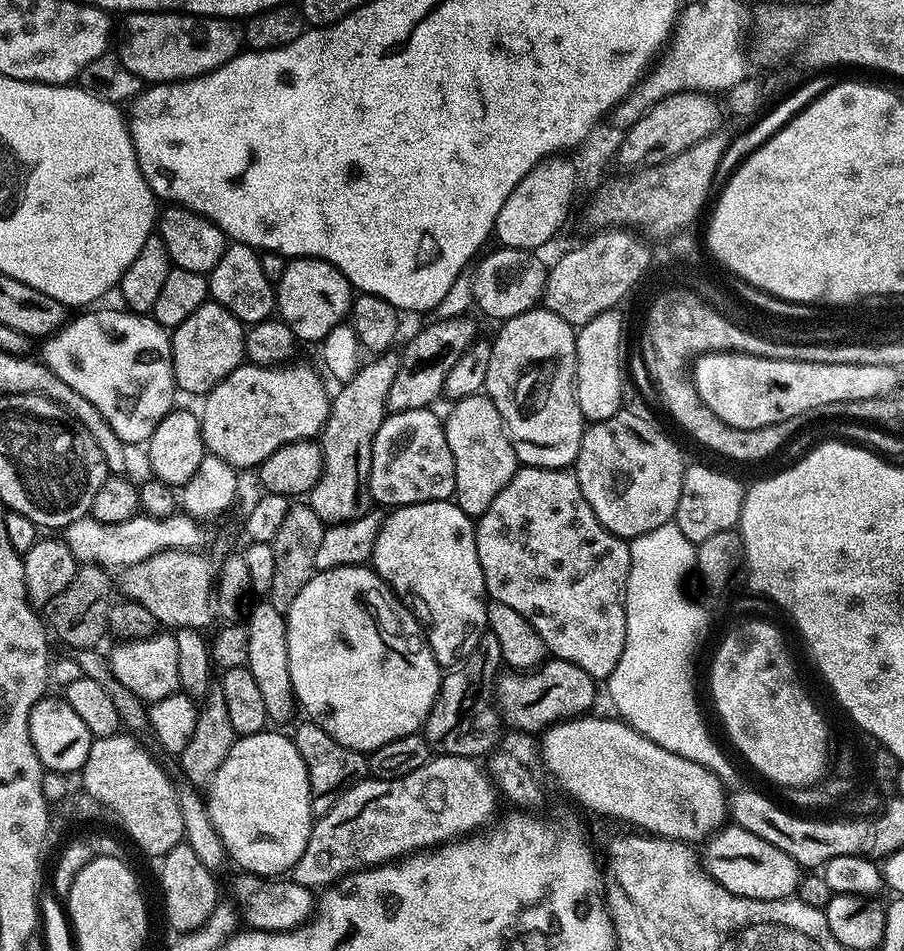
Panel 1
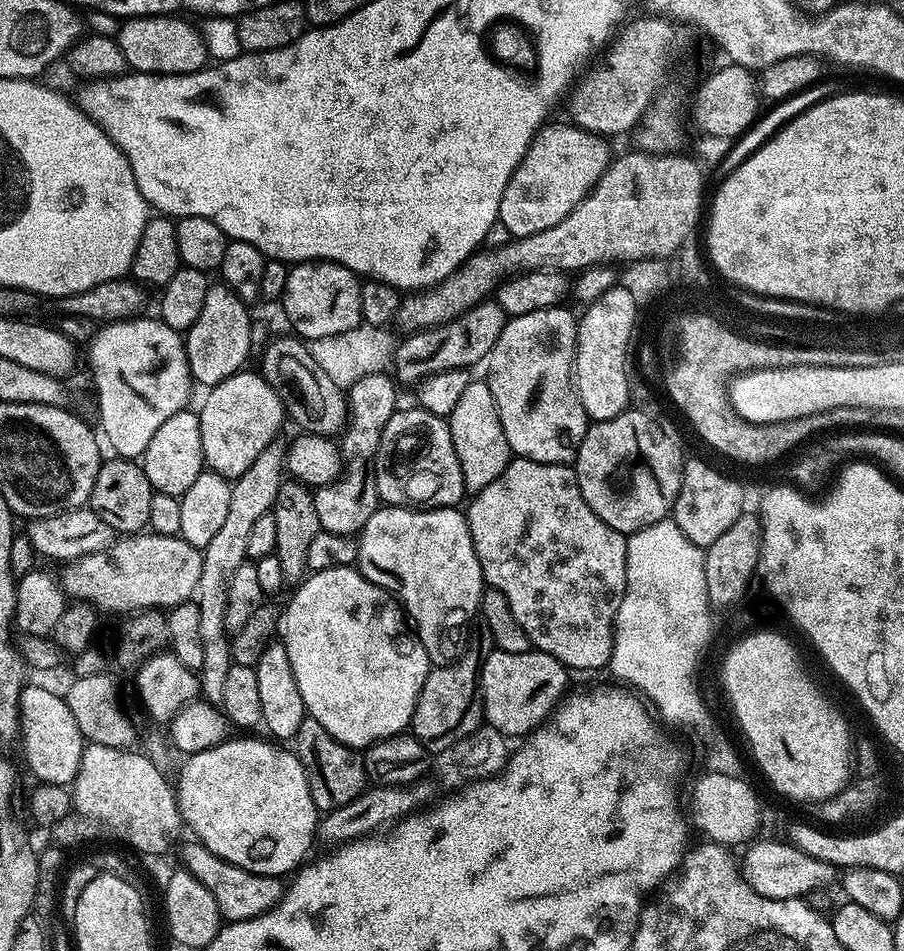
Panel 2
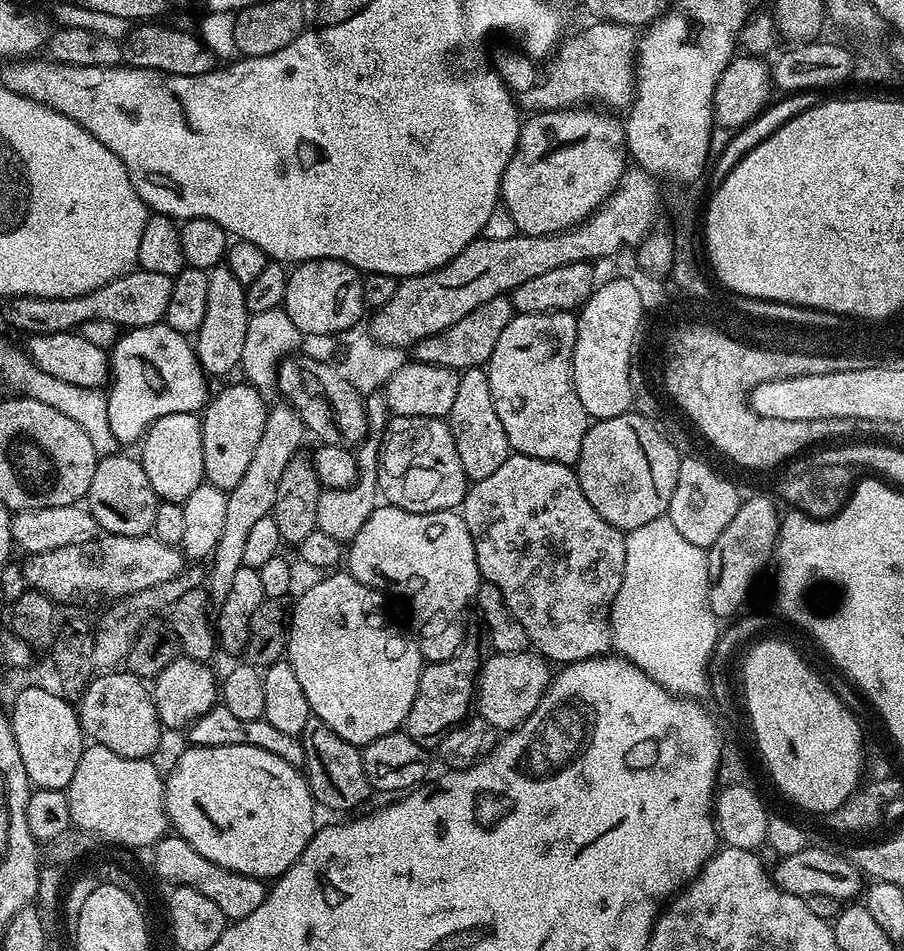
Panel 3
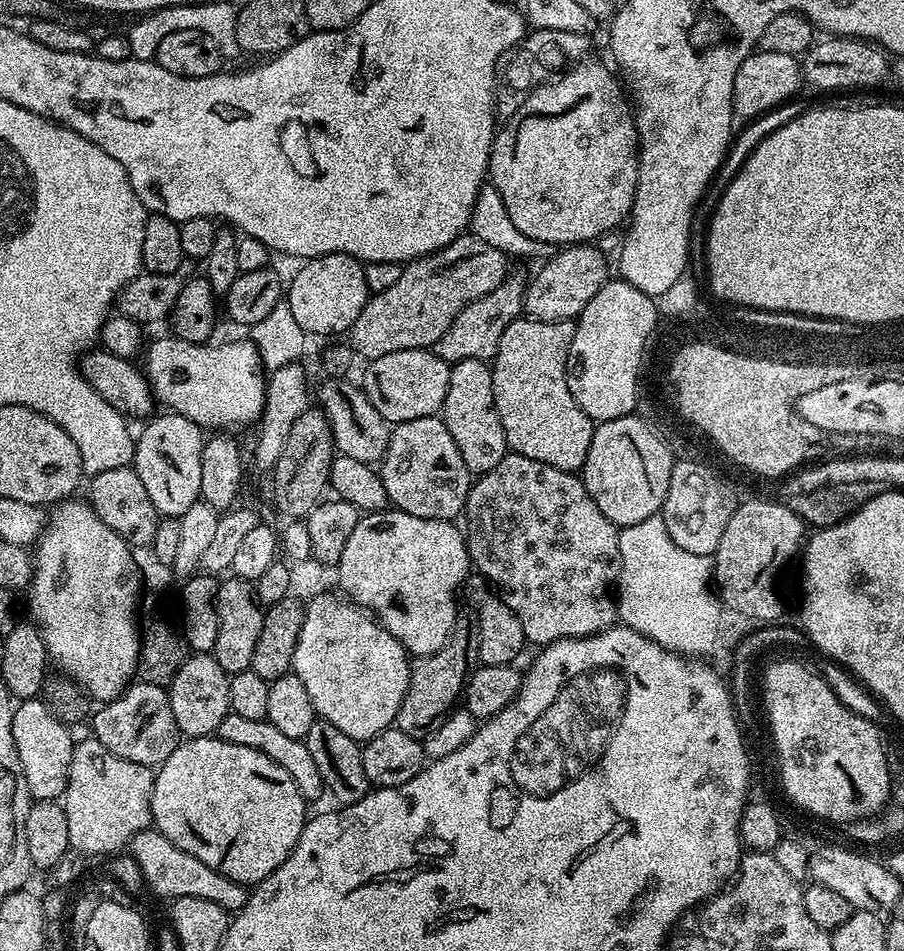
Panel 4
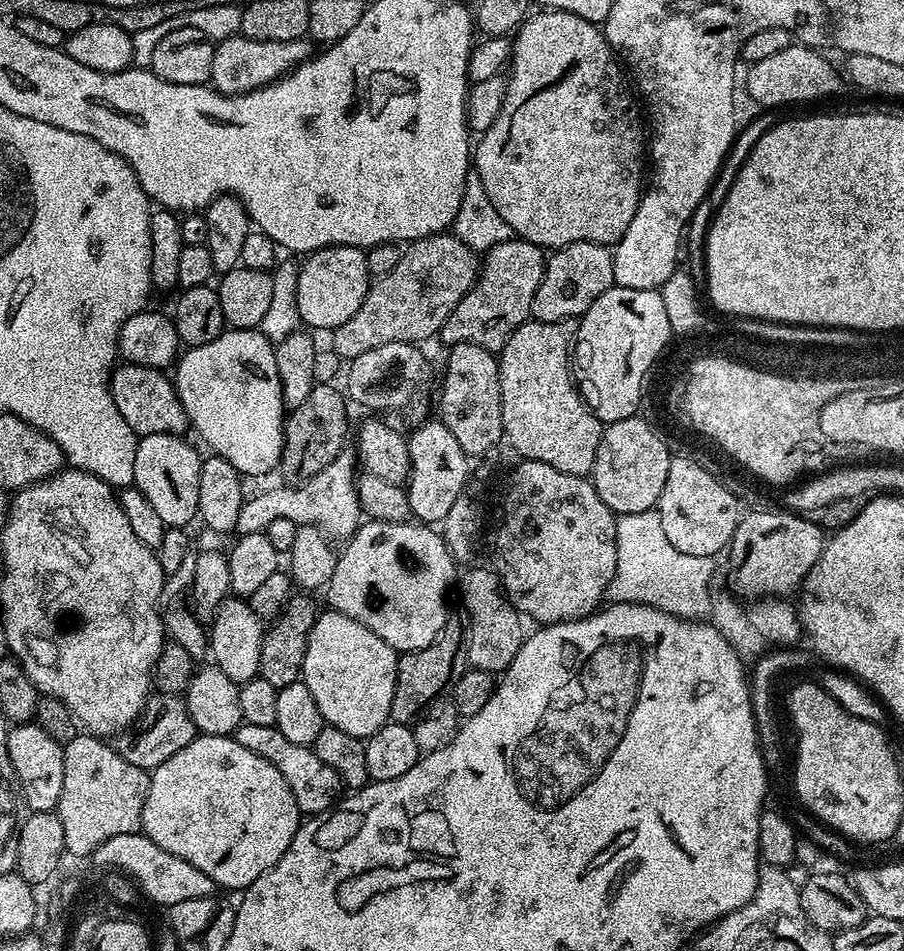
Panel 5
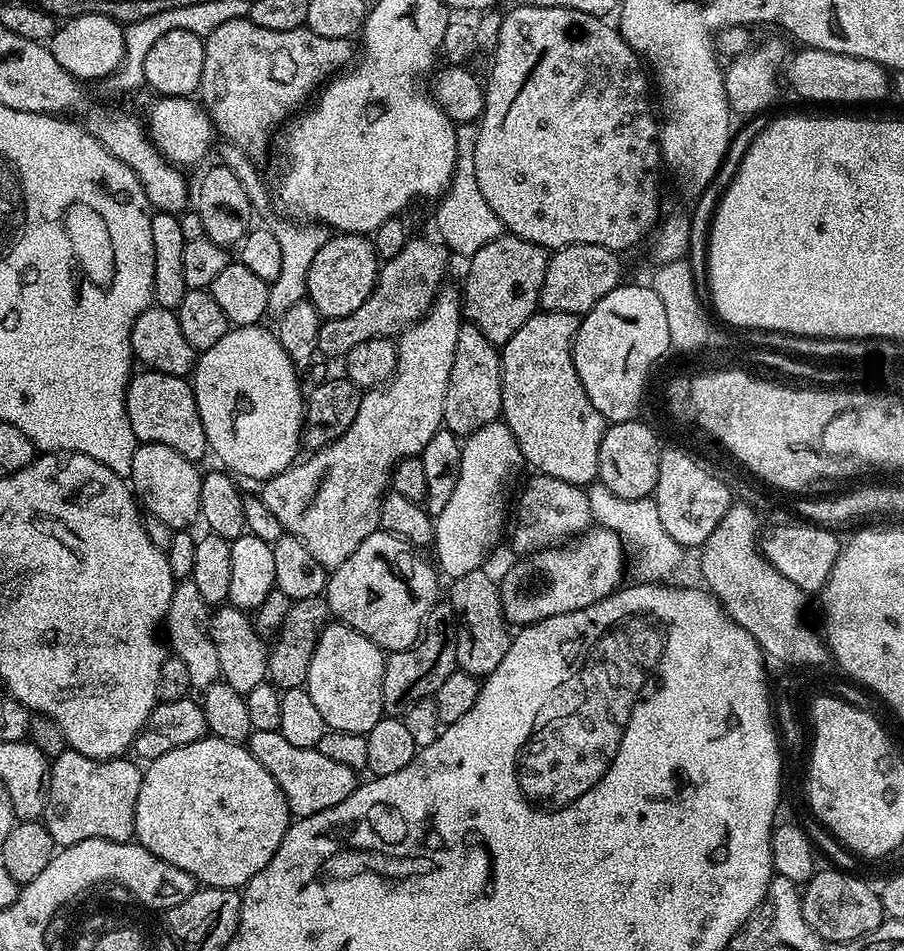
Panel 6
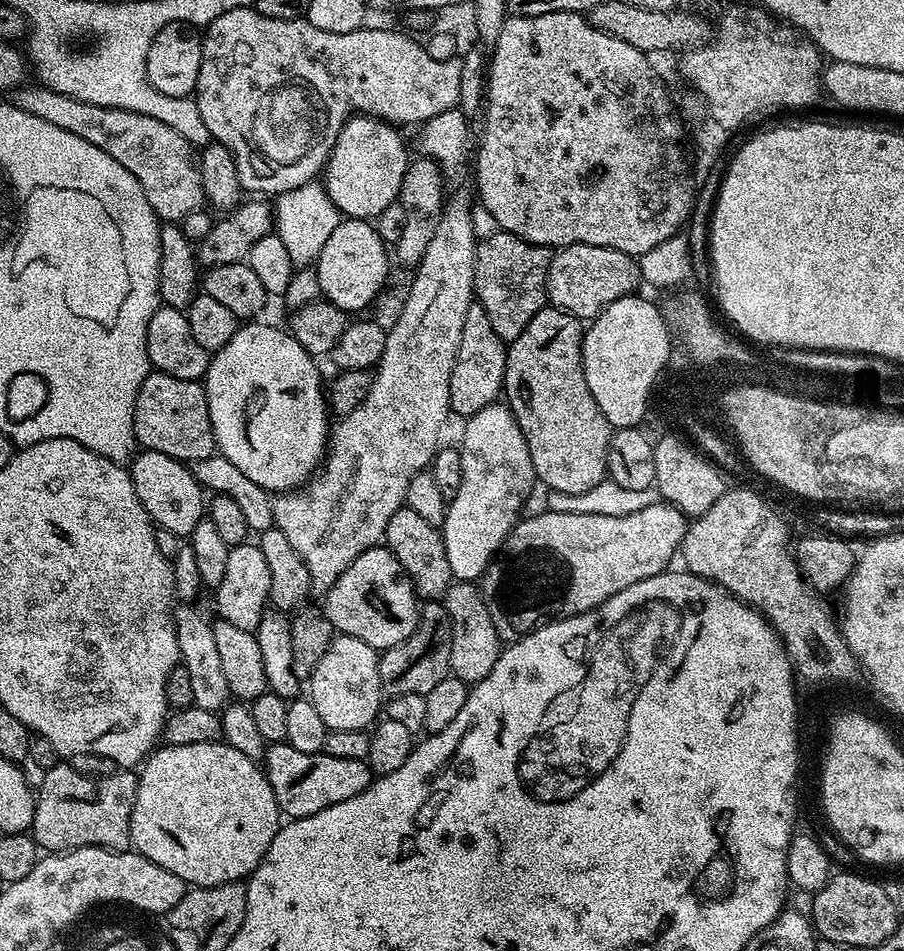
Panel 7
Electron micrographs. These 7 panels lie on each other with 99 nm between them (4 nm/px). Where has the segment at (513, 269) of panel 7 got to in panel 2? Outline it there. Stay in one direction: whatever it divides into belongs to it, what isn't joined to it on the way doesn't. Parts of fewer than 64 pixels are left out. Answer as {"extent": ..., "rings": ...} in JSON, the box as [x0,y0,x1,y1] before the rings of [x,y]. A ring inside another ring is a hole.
{"extent":[394,298,506,385],"rings":[[[489,298],[483,304],[476,304],[470,310],[454,318],[449,324],[440,324],[436,328],[422,328],[408,334],[396,345],[394,376],[401,385],[419,385],[420,381],[446,370],[455,368],[471,369],[472,364],[487,361],[498,334],[502,334],[506,323],[506,313],[495,299]]]}

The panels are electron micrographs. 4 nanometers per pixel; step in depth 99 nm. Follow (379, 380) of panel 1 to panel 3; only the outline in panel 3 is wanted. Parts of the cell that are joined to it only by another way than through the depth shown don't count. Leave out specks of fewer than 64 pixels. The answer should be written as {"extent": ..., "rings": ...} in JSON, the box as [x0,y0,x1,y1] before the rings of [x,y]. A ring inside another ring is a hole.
{"extent":[316,394,390,542],"rings":[[[380,394],[369,395],[365,399],[364,409],[368,419],[368,434],[354,452],[356,457],[356,480],[348,488],[329,488],[321,491],[318,498],[316,526],[322,530],[322,534],[330,534],[330,538],[336,538],[341,542],[351,542],[358,534],[358,530],[362,530],[362,526],[366,526],[366,518],[370,518],[370,514],[378,506],[376,469],[380,459],[382,437],[385,428],[388,427],[390,413],[387,402]]]}

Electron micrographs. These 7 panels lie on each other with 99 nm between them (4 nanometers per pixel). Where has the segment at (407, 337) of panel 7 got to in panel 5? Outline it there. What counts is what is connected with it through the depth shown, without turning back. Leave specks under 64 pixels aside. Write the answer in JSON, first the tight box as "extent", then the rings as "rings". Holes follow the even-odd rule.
{"extent":[236,450,362,538],"rings":[[[348,450],[339,452],[334,462],[330,462],[326,470],[318,470],[314,478],[297,483],[295,486],[284,486],[288,488],[268,488],[257,496],[249,495],[238,514],[236,532],[243,534],[253,531],[252,520],[267,522],[274,518],[290,518],[290,522],[294,522],[297,526],[313,524],[315,528],[319,528],[332,538],[353,536],[362,523],[362,513],[360,499],[356,493],[358,460],[353,453],[351,456],[350,452]]]}

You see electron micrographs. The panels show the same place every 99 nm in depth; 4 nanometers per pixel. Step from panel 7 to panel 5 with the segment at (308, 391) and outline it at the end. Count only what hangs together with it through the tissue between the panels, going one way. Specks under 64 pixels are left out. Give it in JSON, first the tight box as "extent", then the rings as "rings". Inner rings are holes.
{"extent":[174,328,286,477],"rings":[[[228,328],[221,332],[220,337],[214,342],[210,342],[206,346],[198,346],[197,348],[188,348],[177,359],[174,365],[174,383],[176,393],[182,402],[182,406],[188,415],[188,423],[196,432],[209,444],[211,451],[217,456],[226,458],[226,462],[230,462],[230,466],[234,466],[241,474],[241,477],[248,476],[264,476],[268,471],[275,469],[280,463],[280,455],[282,454],[282,446],[284,445],[284,421],[286,419],[286,409],[284,399],[282,398],[282,382],[278,378],[278,362],[276,361],[276,350],[271,340],[268,340],[263,333],[254,328]]]}

